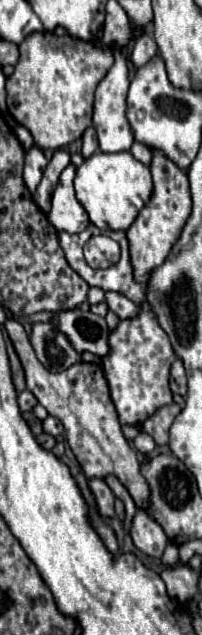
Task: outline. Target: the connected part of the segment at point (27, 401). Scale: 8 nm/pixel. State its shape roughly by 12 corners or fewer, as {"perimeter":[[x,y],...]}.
{"perimeter":[[29,389],[19,393],[19,409],[31,411],[37,405]]}

